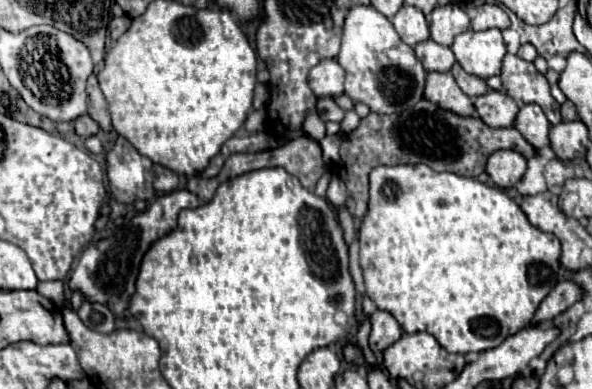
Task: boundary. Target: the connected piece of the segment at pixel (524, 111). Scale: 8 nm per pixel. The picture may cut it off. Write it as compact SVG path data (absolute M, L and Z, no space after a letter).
M537 104L521 106L521 110L517 114L517 120L515 120L515 128L535 148L549 146L549 128L551 128L551 124L549 124L547 116L543 114L543 110Z

